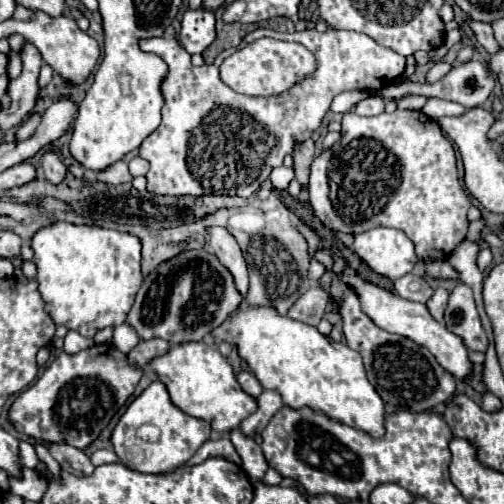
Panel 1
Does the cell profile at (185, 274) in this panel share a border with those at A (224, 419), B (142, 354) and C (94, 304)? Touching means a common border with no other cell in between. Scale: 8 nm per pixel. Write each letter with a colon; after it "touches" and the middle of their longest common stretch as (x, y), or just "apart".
A: touches (187, 341)
B: touches (157, 337)
C: touches (134, 299)

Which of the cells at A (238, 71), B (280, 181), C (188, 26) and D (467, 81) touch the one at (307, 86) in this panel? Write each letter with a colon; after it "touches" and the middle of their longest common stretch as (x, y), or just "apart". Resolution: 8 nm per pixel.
A: touches (273, 94)
B: touches (274, 168)
C: touches (183, 46)
D: touches (385, 86)

